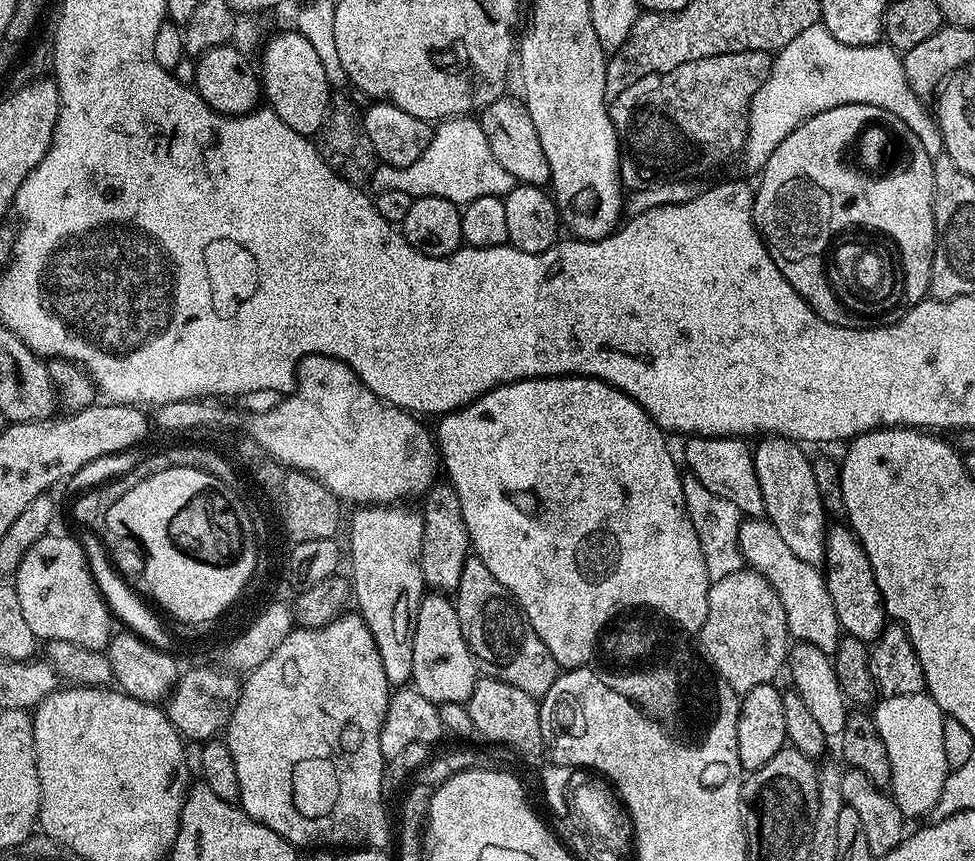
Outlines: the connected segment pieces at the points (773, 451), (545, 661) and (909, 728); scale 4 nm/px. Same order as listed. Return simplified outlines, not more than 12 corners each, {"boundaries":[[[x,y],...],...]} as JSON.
{"boundaries":[[[765,435],[764,516],[795,557],[824,559],[824,500],[797,441]],[[474,554],[454,603],[479,671],[544,697],[562,669]],[[927,691],[875,705],[892,801],[927,817],[950,771]]]}

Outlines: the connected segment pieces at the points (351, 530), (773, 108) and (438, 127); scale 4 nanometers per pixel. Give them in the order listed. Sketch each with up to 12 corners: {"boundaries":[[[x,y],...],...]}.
{"boundaries":[[[360,506],[350,583],[389,685],[414,670],[424,517]],[[819,23],[775,53],[748,111],[763,172],[814,114],[878,106],[926,136],[901,53],[846,46]],[[471,115],[441,120],[410,166],[377,163],[376,192],[458,206],[517,180]]]}

